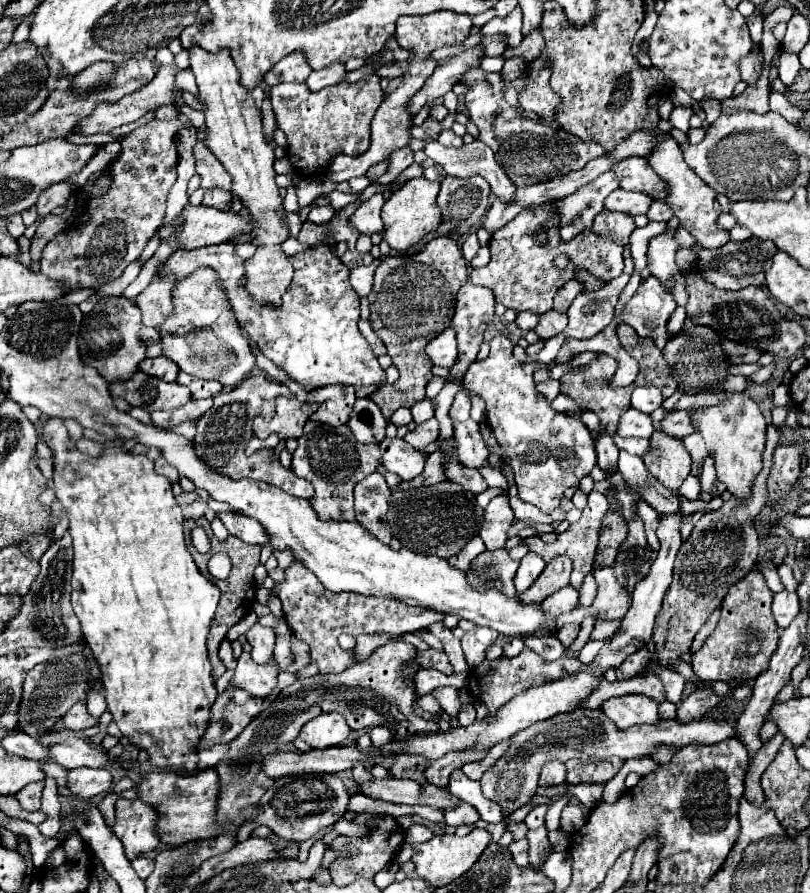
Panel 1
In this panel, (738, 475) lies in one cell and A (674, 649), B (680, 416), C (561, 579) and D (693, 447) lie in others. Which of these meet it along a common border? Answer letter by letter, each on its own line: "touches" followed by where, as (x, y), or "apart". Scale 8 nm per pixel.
A: touches (762, 465)
B: touches (692, 420)
C: apart
D: touches (702, 439)

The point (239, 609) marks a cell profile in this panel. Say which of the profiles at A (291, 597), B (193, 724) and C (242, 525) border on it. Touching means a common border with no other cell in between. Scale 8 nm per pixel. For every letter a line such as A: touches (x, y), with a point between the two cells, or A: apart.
A: apart
B: touches (209, 630)
C: touches (245, 541)

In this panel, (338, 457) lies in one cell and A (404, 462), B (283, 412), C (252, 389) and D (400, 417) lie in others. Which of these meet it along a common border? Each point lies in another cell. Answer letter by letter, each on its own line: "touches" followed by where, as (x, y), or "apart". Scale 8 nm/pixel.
A: touches (380, 454)
B: touches (302, 430)
C: touches (304, 479)
D: apart

